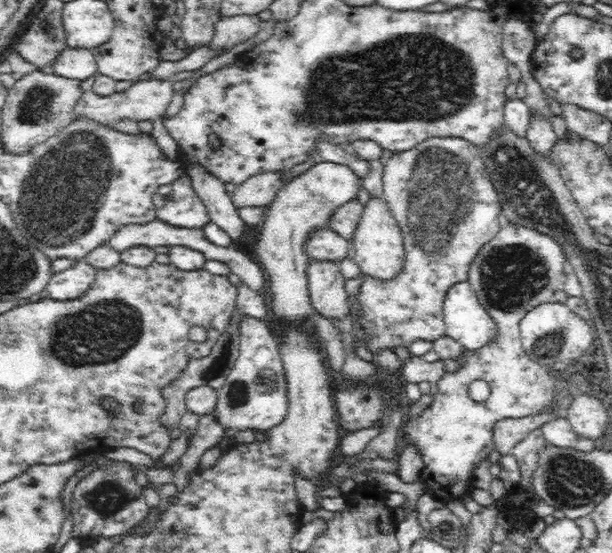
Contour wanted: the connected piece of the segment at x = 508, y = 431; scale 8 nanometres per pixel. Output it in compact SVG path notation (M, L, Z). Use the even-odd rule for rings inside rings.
M549 412L499 420L493 429L494 447L502 455L509 454L531 431L540 429L543 423L553 419L553 412Z

